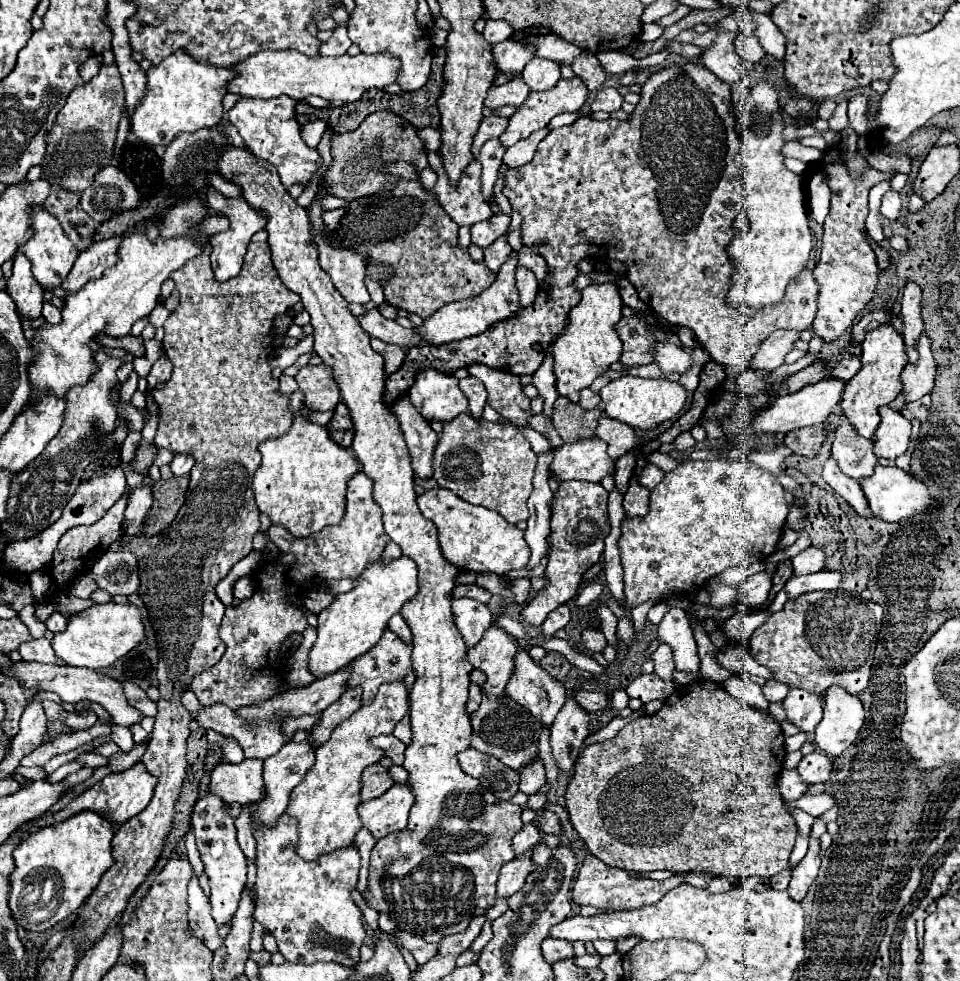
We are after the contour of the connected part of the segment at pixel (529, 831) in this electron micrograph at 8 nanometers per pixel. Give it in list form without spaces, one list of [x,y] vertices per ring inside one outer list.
[[[532,823],[524,825],[524,827],[512,837],[512,845],[514,845],[516,853],[524,853],[526,849],[532,849],[538,841],[540,841],[540,831],[538,831],[536,825],[532,825]]]

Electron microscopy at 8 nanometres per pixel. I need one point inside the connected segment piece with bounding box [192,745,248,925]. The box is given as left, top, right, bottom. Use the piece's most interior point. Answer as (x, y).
(224, 863)

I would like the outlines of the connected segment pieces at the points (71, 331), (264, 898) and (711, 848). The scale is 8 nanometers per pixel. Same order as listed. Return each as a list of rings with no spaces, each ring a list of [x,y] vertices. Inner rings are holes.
[[[208,211],[208,217],[200,223],[200,233],[192,233],[190,237],[176,237],[176,239],[162,239],[158,237],[156,243],[150,243],[146,237],[146,227],[134,227],[124,235],[120,247],[120,263],[106,269],[104,277],[96,281],[88,281],[84,289],[66,297],[66,307],[62,309],[62,323],[48,325],[44,323],[36,329],[36,337],[32,347],[38,351],[34,363],[30,365],[30,381],[32,381],[32,395],[30,403],[36,403],[40,395],[52,393],[54,397],[64,397],[66,391],[74,385],[88,383],[90,375],[96,373],[98,365],[94,363],[94,353],[90,351],[88,343],[94,341],[94,335],[102,331],[110,337],[124,337],[130,333],[132,325],[150,315],[156,307],[160,285],[164,279],[170,277],[172,271],[180,269],[188,259],[196,257],[202,251],[200,237],[214,235],[218,231],[228,229],[226,217],[220,217]]]
[[[282,813],[276,825],[270,827],[260,825],[254,817],[250,821],[258,845],[258,901],[254,919],[276,937],[278,951],[290,963],[334,961],[340,965],[354,965],[352,957],[360,957],[360,947],[366,937],[362,911],[352,899],[360,869],[356,845],[352,843],[348,849],[336,849],[336,853],[328,853],[316,861],[304,861],[296,853],[294,817]]]
[[[694,681],[690,685],[678,687],[662,709],[656,715],[642,715],[632,719],[620,733],[604,743],[590,745],[582,749],[576,765],[574,765],[574,775],[570,779],[570,785],[566,789],[566,809],[570,813],[570,823],[582,837],[586,849],[596,855],[600,861],[608,863],[610,867],[624,869],[624,871],[634,871],[634,873],[646,873],[646,871],[656,871],[656,869],[666,869],[672,873],[690,873],[690,871],[702,871],[710,875],[722,875],[722,877],[738,877],[746,879],[752,875],[760,877],[772,877],[784,869],[788,869],[788,857],[794,849],[796,843],[796,823],[790,811],[786,809],[786,801],[780,795],[778,789],[778,775],[784,769],[784,733],[780,729],[780,723],[766,711],[758,711],[732,695],[724,691],[720,683],[714,681]]]

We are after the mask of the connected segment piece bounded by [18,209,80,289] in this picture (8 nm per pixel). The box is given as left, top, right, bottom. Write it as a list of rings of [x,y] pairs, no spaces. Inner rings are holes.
[[[34,209],[32,213],[32,227],[34,227],[34,237],[30,241],[26,241],[24,245],[18,247],[18,251],[22,251],[30,261],[32,261],[32,273],[36,277],[36,281],[44,287],[44,289],[54,289],[60,287],[64,277],[68,277],[76,257],[78,257],[78,249],[76,245],[64,235],[64,229],[60,227],[60,223],[56,221],[56,217],[52,217],[48,211],[44,209]]]

